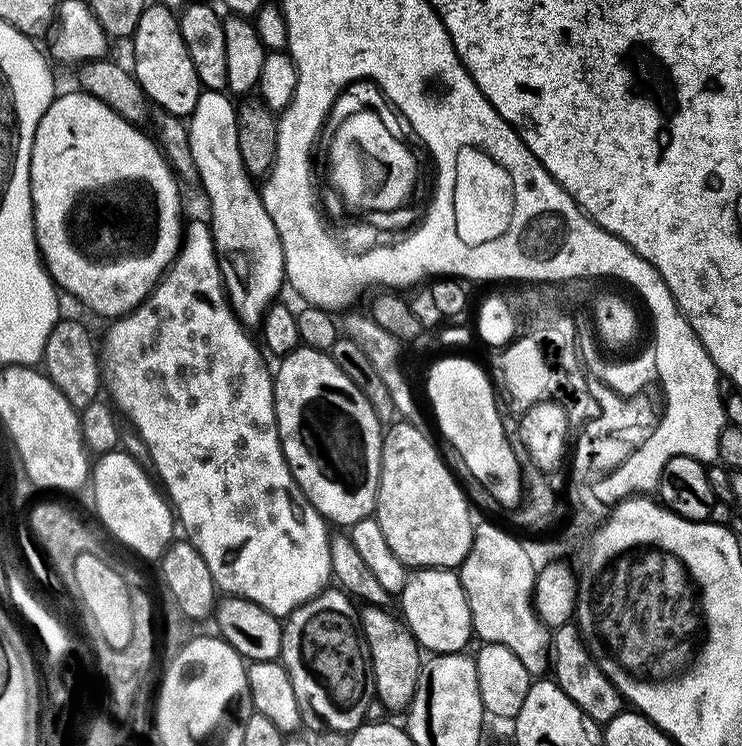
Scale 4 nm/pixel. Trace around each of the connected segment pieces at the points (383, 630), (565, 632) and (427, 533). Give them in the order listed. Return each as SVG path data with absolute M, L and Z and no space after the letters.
M379 604L361 607L360 629L364 631L364 641L368 644L368 653L372 659L375 699L379 703L381 700L390 711L403 713L414 698L414 690L418 686L422 649L403 619L395 611L392 613L388 610Z
M569 622L555 629L550 636L550 672L556 684L585 714L601 726L609 724L619 712L625 711L626 701L619 690L602 674L602 670L588 653L584 639L575 623Z
M399 422L392 429L384 432L384 445L380 459L380 485L376 495L374 519L382 526L390 550L398 554L398 558L409 569L450 568L459 569L460 563L470 554L470 546L474 539L474 523L472 512L468 509L468 500L460 489L458 481L452 477L450 469L444 465L438 449L432 440L423 432L423 427Z

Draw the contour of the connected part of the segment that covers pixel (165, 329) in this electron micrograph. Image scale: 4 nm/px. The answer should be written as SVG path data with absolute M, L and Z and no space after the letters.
M203 219L202 221L196 220L189 228L187 226L183 229L180 251L177 252L176 259L168 265L164 275L160 277L159 284L149 294L148 299L134 311L113 319L109 324L112 325L104 332L104 344L102 340L102 351L99 353L103 387L112 395L110 400L115 411L123 419L125 416L136 427L141 442L148 447L148 452L152 455L152 464L156 467L157 474L160 475L159 483L174 509L175 519L181 529L184 527L183 535L198 550L198 554L202 554L206 566L210 566L210 574L221 593L241 596L243 600L249 600L270 610L270 614L281 618L288 617L293 610L302 606L311 596L317 596L319 592L323 592L325 588L329 587L332 580L330 525L321 516L320 511L301 494L300 487L288 469L276 425L276 411L272 397L273 377L270 375L270 368L264 365L264 360L260 357L261 349L258 347L253 333L241 324L229 304L223 278L220 276L219 262L216 260L212 231Z

